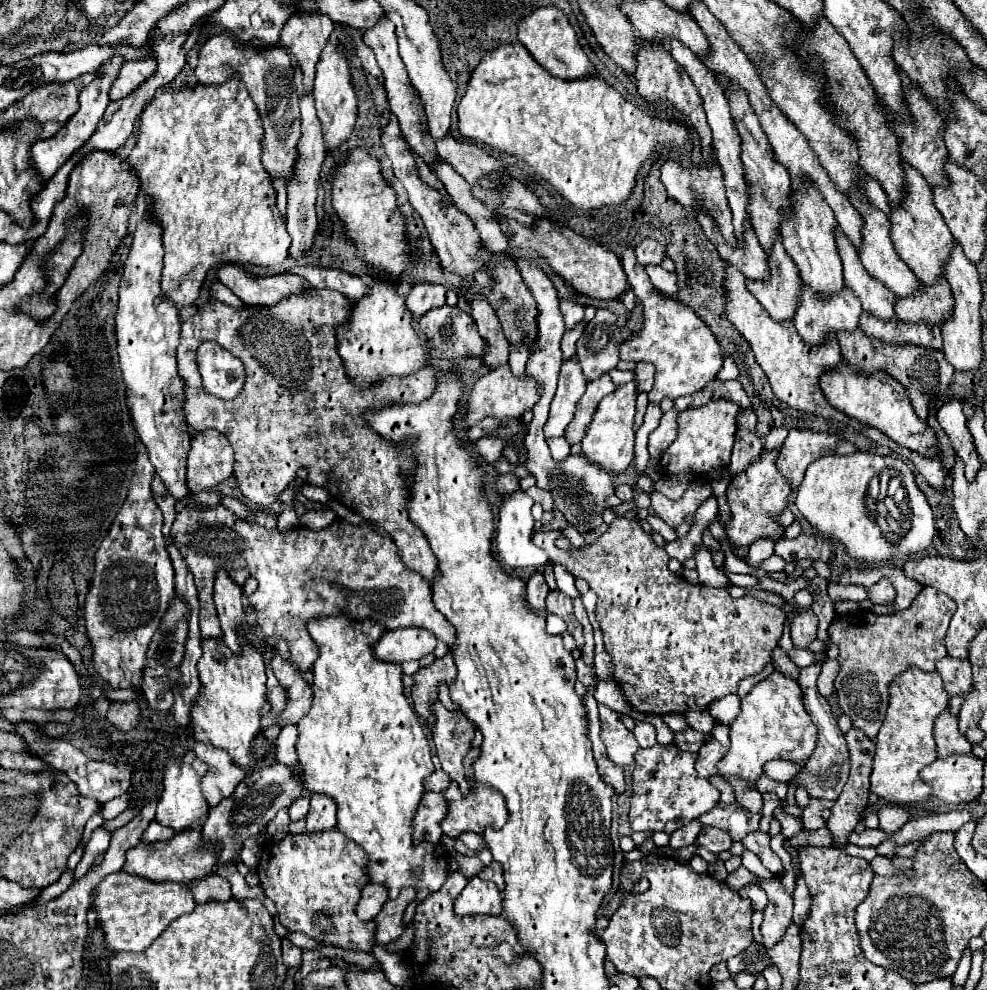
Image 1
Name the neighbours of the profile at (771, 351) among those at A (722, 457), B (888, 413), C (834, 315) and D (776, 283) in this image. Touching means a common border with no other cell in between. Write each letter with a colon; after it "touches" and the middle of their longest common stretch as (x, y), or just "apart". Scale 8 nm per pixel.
A: apart
B: touches (835, 406)
C: touches (806, 342)
D: touches (764, 306)

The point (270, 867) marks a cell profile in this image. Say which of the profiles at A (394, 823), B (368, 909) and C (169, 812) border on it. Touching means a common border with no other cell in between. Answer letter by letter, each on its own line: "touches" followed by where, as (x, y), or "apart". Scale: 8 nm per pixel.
A: touches (361, 849)
B: touches (356, 905)
C: apart

